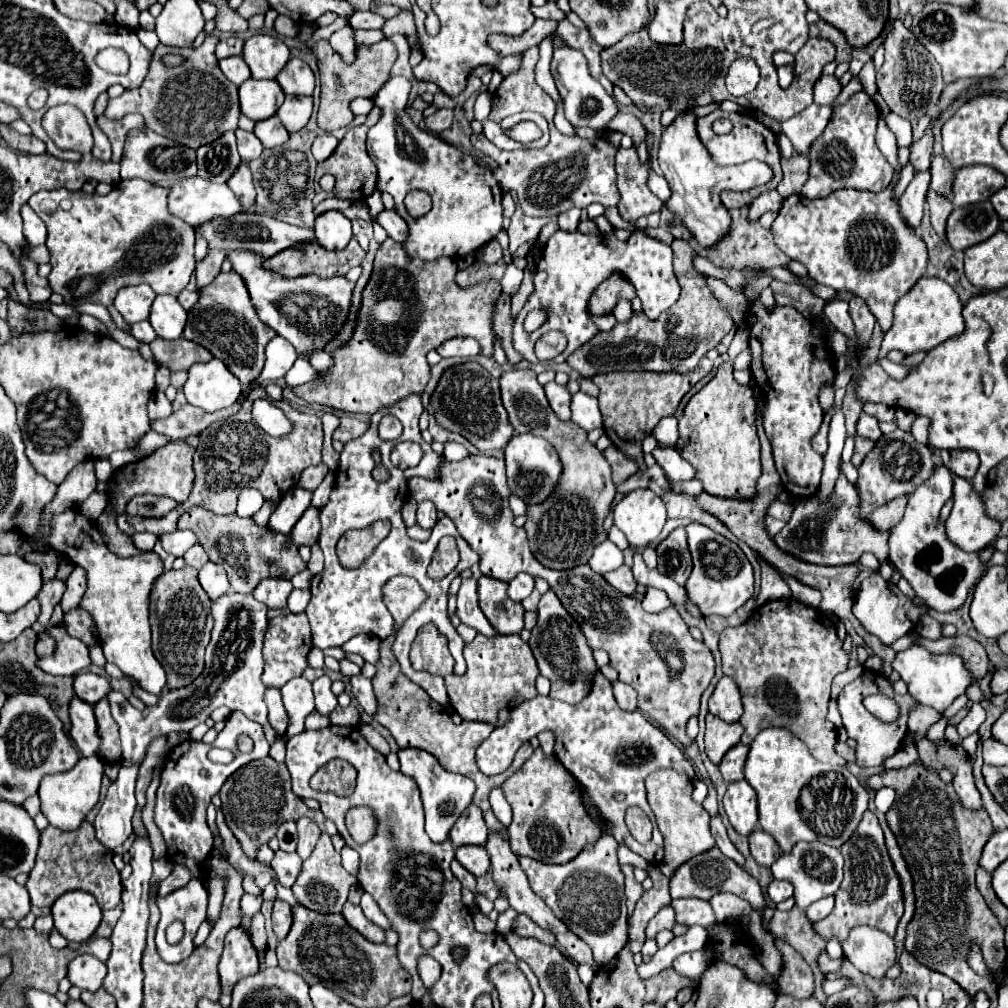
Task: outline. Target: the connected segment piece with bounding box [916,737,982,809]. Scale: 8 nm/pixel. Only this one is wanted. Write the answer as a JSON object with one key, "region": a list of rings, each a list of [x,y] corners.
{"region":[[[922,737],[916,743],[916,749],[918,749],[918,761],[926,769],[934,769],[934,771],[952,769],[954,771],[952,785],[954,785],[960,801],[966,807],[970,807],[970,809],[982,807],[980,793],[974,787],[974,777],[972,777],[974,759],[962,747],[956,747],[956,745],[948,743],[946,739],[942,739],[940,743],[932,743],[928,737]]]}

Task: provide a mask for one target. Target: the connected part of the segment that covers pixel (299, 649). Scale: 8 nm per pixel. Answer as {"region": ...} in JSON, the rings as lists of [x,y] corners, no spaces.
{"region":[[[286,615],[286,617],[274,617],[268,623],[268,633],[264,637],[264,673],[262,681],[266,687],[282,689],[290,679],[300,677],[306,665],[306,655],[312,649],[312,637],[310,637],[310,625],[306,615]]]}

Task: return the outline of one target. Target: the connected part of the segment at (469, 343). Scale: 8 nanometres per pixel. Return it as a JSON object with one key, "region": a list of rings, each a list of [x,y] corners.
{"region":[[[456,337],[456,339],[444,341],[436,351],[442,357],[472,357],[480,353],[480,345],[478,341],[472,341],[470,337]]]}

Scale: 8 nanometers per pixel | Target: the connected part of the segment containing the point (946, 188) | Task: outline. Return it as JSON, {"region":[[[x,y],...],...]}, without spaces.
{"region":[[[934,157],[932,165],[930,165],[930,173],[932,173],[930,189],[944,195],[944,197],[950,197],[952,181],[954,181],[954,169],[946,161],[946,157]]]}

